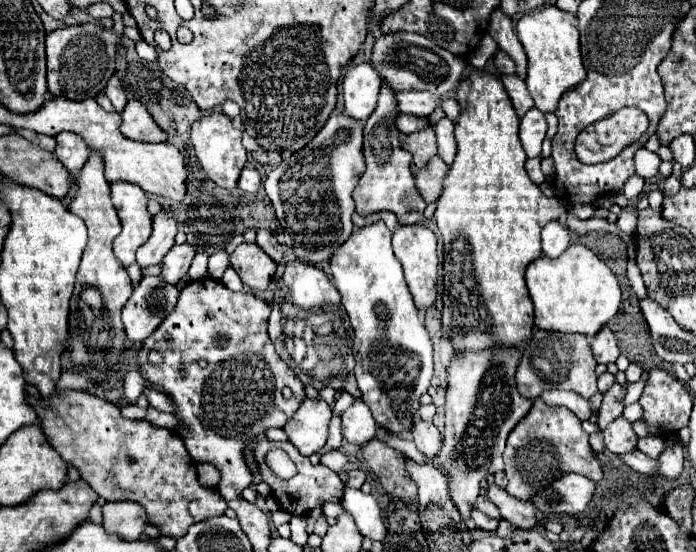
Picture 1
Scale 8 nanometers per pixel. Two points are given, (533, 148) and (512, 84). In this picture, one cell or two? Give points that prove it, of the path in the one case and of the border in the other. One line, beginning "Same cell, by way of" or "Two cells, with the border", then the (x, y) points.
Two cells, with the border (520, 119), (523, 118), (523, 116), (525, 116), (525, 114), (531, 108), (534, 107)

